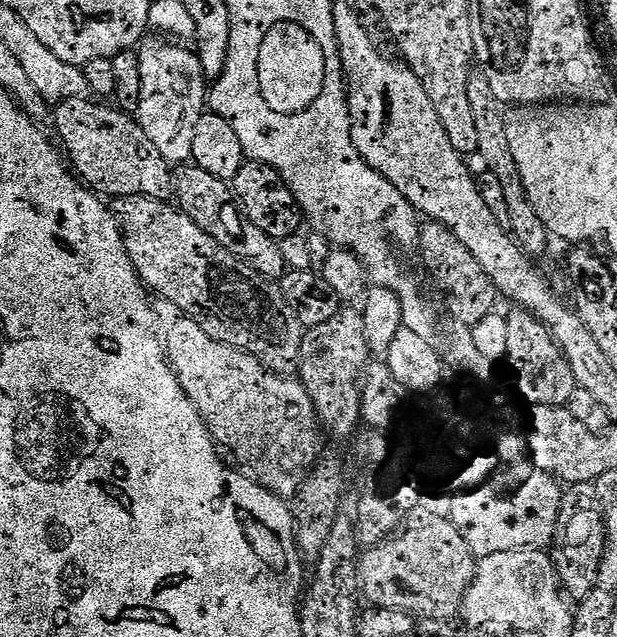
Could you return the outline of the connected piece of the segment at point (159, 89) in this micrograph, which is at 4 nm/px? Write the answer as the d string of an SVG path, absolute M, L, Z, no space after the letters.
M139 48L140 101L136 120L149 141L170 165L182 165L192 159L198 121L208 105L208 80L201 59L191 48Z

